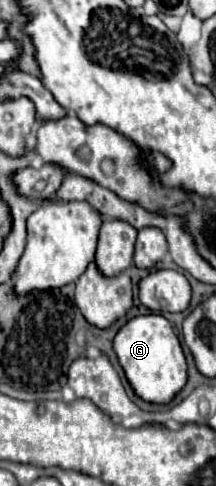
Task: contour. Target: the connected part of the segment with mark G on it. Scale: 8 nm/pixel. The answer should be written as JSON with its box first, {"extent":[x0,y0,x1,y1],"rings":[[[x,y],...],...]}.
{"extent":[113,314,187,402],"rings":[[[161,314],[135,316],[125,326],[119,328],[113,348],[117,352],[119,364],[125,370],[127,380],[131,382],[137,396],[147,402],[169,402],[187,382],[187,362],[181,350],[181,342],[173,332],[173,326]]]}

